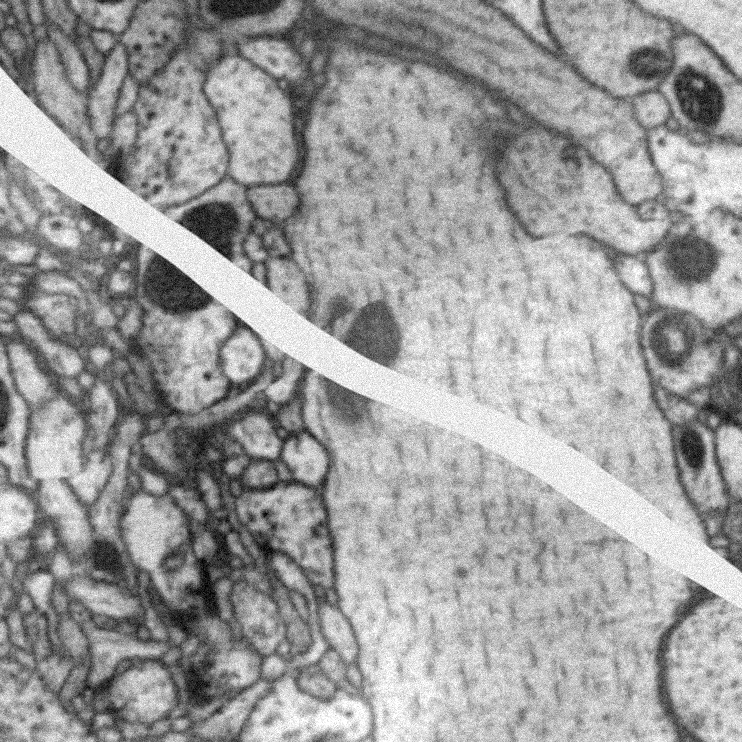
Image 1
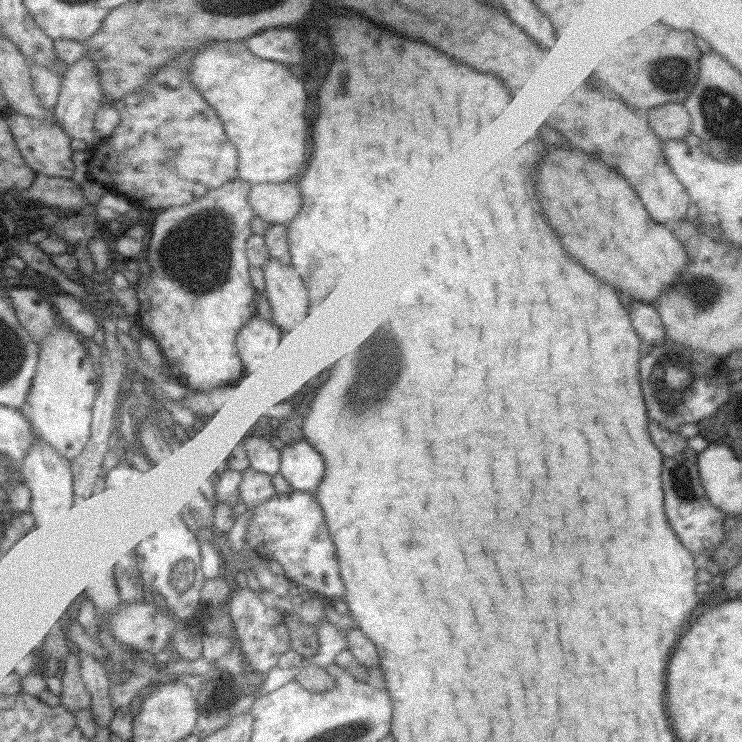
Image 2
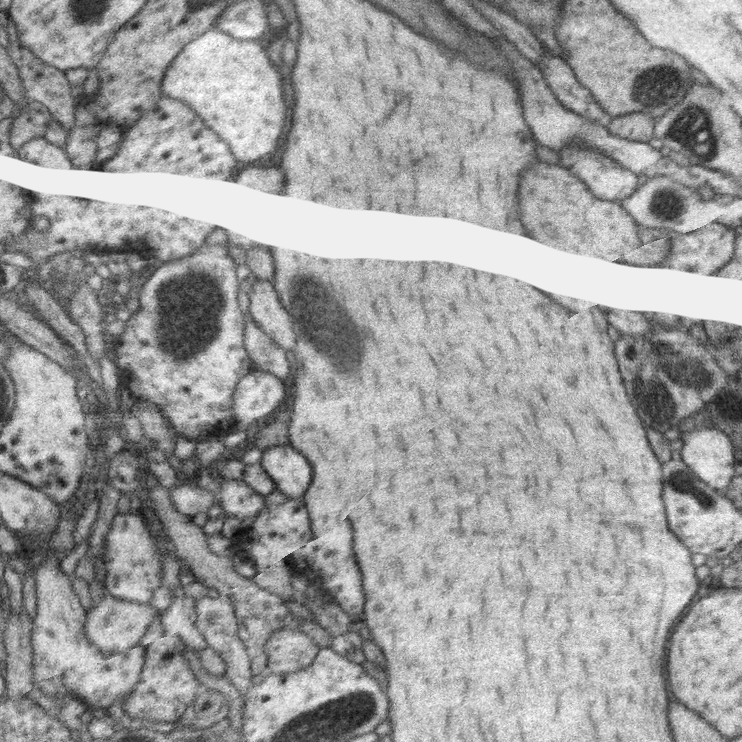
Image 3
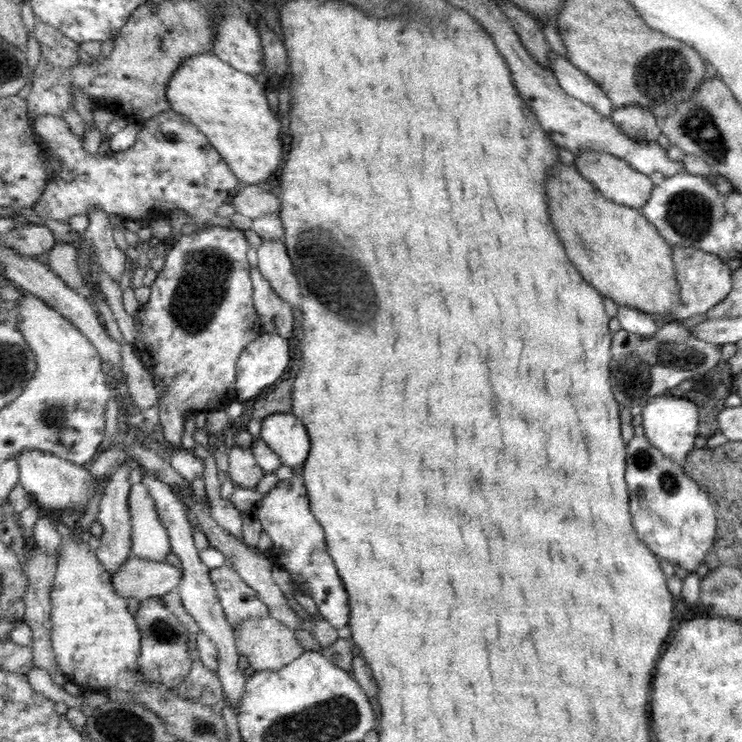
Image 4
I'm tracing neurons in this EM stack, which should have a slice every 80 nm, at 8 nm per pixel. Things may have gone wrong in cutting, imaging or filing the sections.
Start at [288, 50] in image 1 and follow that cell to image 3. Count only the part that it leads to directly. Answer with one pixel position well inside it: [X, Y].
[247, 16]

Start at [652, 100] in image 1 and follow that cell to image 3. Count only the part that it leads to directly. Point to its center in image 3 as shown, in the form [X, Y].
[635, 126]

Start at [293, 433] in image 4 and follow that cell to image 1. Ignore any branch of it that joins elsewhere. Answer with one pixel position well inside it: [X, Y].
[309, 460]

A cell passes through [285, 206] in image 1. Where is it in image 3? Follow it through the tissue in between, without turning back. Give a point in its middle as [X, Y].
[260, 181]

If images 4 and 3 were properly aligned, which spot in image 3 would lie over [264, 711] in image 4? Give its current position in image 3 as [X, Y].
[277, 717]

